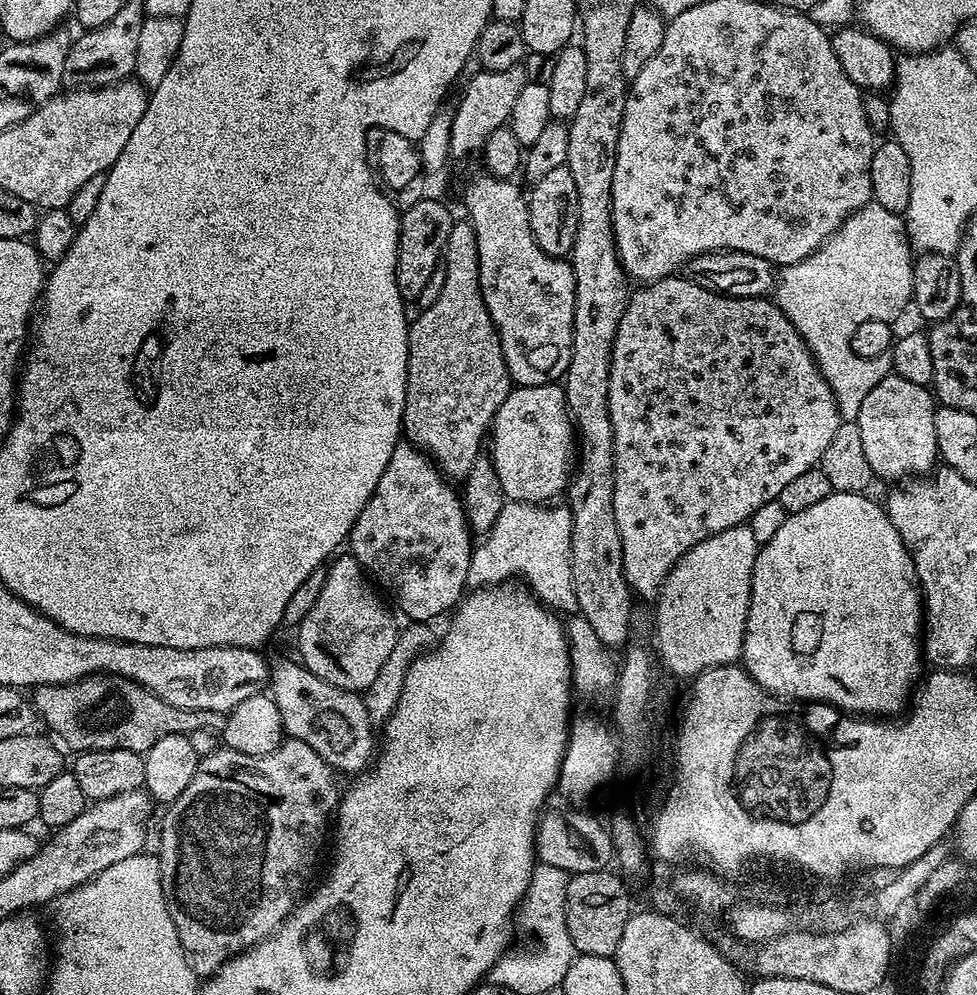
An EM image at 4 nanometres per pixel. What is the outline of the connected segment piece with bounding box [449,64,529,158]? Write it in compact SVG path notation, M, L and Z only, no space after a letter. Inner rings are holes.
M523 64L510 66L510 70L494 70L493 72L477 71L477 76L468 80L460 101L454 105L453 125L450 126L449 150L453 157L468 156L471 152L479 153L484 147L486 138L494 134L494 130L505 127L510 118L510 110L514 110L514 102L526 86L528 75L524 72Z

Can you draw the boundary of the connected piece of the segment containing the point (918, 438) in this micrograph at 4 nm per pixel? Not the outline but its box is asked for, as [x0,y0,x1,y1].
[855,374,938,482]

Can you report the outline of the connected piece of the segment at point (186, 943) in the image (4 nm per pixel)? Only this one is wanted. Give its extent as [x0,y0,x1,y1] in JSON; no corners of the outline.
[158,738,338,977]

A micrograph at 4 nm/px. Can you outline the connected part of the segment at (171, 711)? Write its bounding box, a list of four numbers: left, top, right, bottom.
[30,674,218,754]

